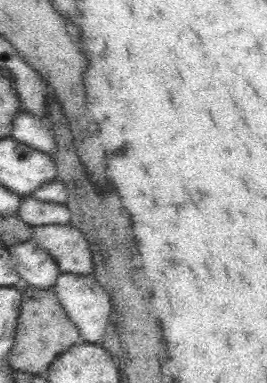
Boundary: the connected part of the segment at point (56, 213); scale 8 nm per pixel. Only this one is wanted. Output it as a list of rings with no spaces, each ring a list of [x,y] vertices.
[[[32,196],[20,201],[16,215],[32,227],[38,225],[68,225],[71,221],[70,209],[65,204],[44,202]]]

